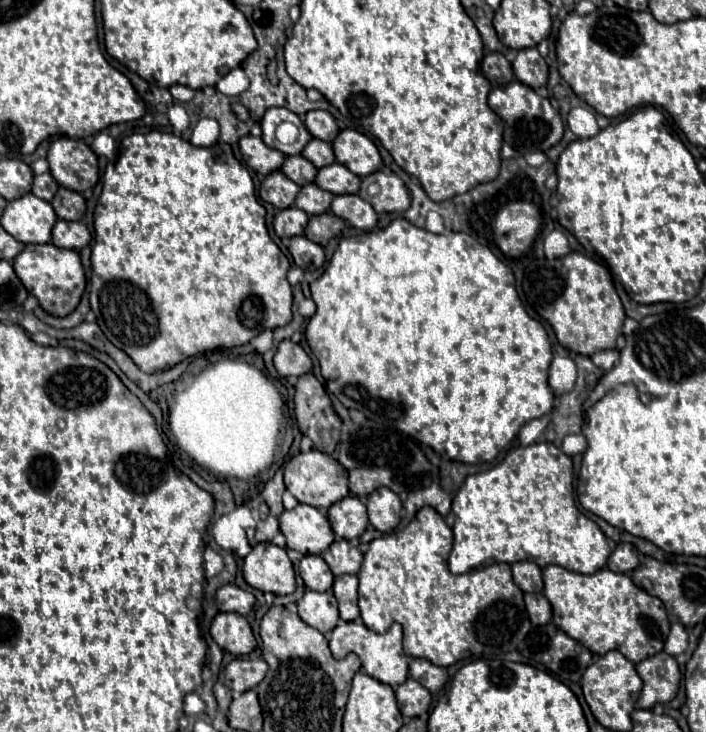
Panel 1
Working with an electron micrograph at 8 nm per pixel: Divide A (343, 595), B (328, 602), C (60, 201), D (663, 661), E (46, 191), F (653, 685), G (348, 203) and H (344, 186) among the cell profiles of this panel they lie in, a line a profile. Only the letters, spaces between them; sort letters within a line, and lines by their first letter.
A
B
C
D F
E
G
H

